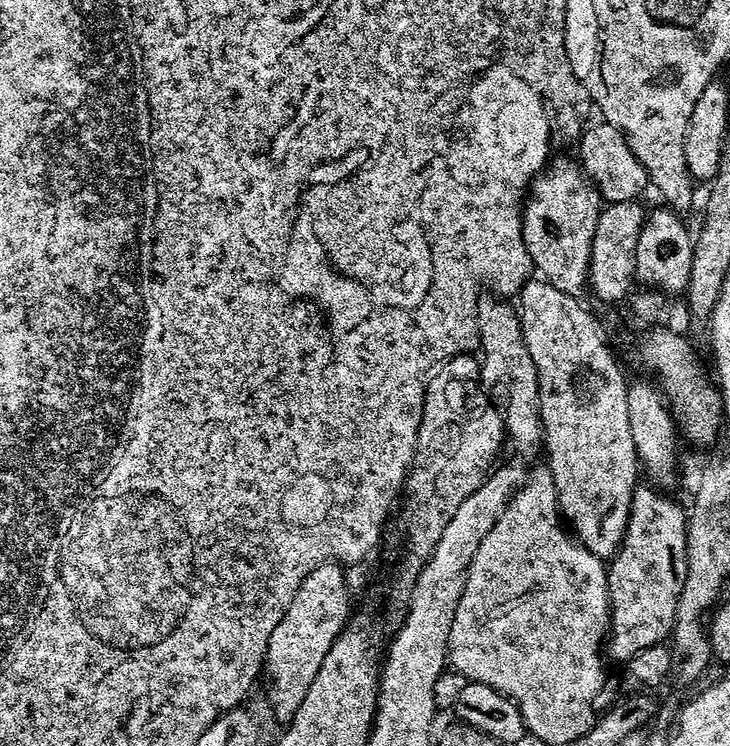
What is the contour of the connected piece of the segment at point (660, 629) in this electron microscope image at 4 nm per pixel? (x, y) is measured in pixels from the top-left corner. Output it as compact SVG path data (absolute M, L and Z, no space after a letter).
M648 482L633 490L624 540L607 565L610 619L606 652L609 657L627 662L642 650L664 644L671 637L678 598L686 582L687 537L685 509L680 509L668 494Z

